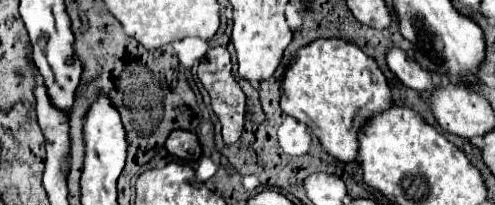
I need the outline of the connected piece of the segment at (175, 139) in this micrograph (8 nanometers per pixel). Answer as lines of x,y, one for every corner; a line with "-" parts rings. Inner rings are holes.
173,130
167,138
167,150
187,162
195,162
201,158
201,146
195,132
189,130

